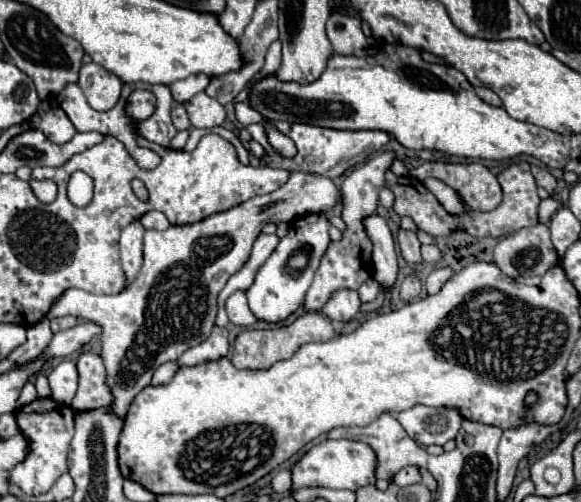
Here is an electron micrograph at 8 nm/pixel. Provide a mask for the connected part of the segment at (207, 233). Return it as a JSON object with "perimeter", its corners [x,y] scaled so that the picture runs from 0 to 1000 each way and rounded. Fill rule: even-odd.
{"perimeter":[[[503,343],[496,363],[489,371],[482,371],[475,382],[437,390],[396,418],[365,426],[361,434],[351,434],[334,446],[293,450],[289,458],[279,458],[279,462],[251,458],[248,526],[244,526],[234,558],[217,578],[210,578],[196,590],[165,590],[148,578],[120,574],[100,594],[100,602],[93,602],[93,610],[86,614],[86,625],[79,625],[79,633],[86,637],[86,633],[114,629],[114,625],[134,625],[141,637],[155,637],[155,641],[165,641],[176,649],[172,705],[182,725],[186,765],[200,793],[193,805],[193,817],[196,817],[196,825],[213,833],[224,801],[244,773],[251,773],[258,765],[258,749],[275,725],[306,717],[313,701],[320,701],[330,689],[341,689],[344,681],[351,681],[361,669],[361,657],[368,649],[372,622],[375,622],[372,590],[386,574],[392,554],[423,526],[434,486],[444,474],[448,458],[461,442],[475,442],[475,446],[503,442],[503,434],[516,434],[527,426],[565,422],[582,406],[582,398],[585,398],[585,382],[568,355],[547,351],[547,347],[530,347],[530,343]]]}

